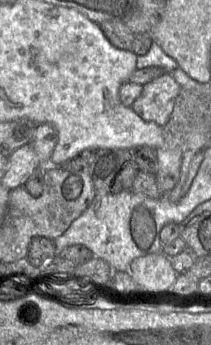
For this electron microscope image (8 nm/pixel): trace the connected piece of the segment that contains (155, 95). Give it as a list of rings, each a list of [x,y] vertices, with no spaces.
[[[165,73],[143,85],[131,108],[142,119],[164,126],[170,119],[181,87],[172,74]]]

